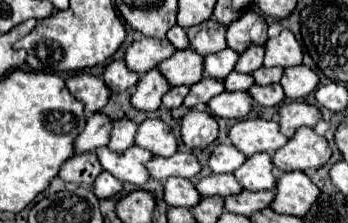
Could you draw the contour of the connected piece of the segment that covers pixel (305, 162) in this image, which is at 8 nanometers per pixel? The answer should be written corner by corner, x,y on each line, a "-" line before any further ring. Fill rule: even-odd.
297,128
295,136
273,154
273,166
281,172
291,170
317,170
331,156
327,140
311,128

